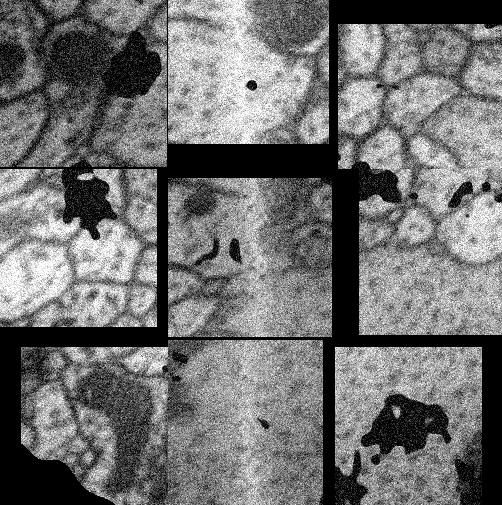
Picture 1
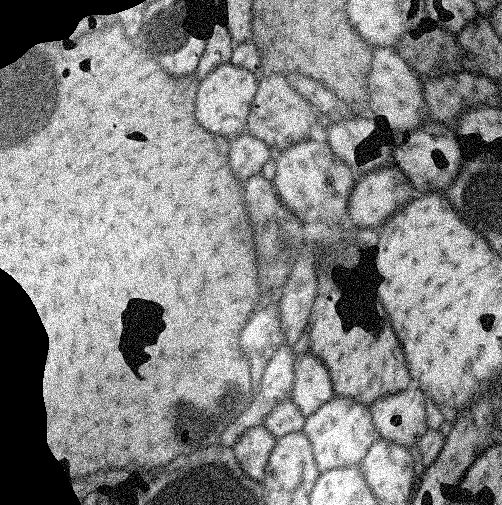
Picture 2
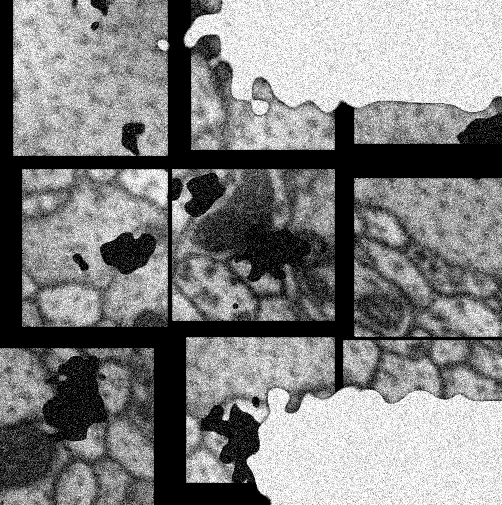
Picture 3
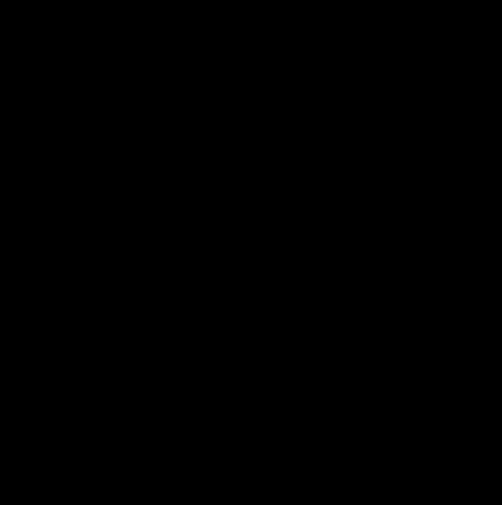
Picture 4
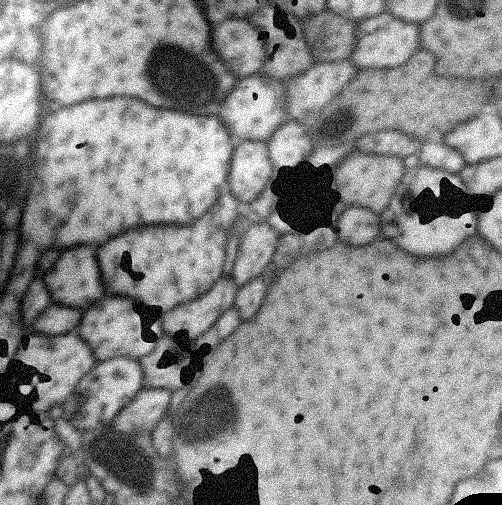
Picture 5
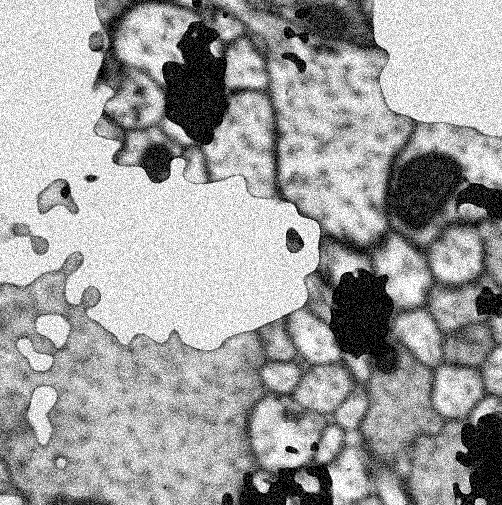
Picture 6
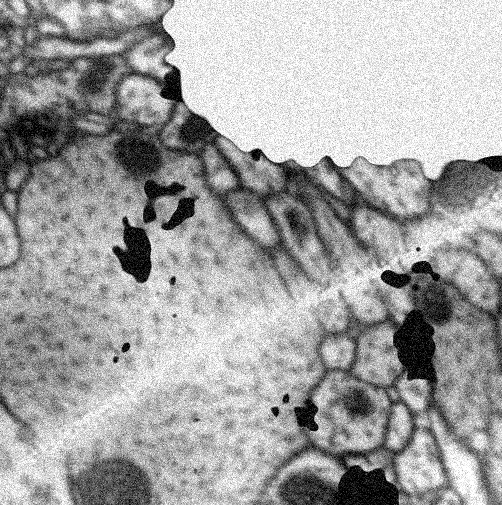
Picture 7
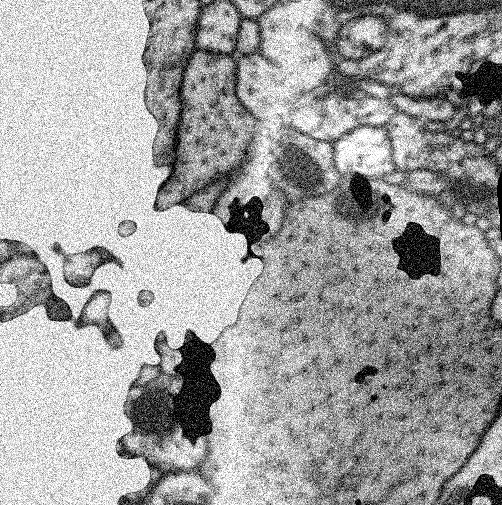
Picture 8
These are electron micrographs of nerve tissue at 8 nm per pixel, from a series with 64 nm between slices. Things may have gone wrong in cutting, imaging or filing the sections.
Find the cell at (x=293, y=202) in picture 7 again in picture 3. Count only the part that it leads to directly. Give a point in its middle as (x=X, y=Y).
(x=393, y=265)

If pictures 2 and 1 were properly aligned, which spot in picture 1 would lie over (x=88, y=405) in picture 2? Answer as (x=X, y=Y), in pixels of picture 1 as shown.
(x=218, y=484)

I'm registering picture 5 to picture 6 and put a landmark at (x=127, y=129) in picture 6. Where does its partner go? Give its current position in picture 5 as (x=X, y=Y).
(x=140, y=386)

